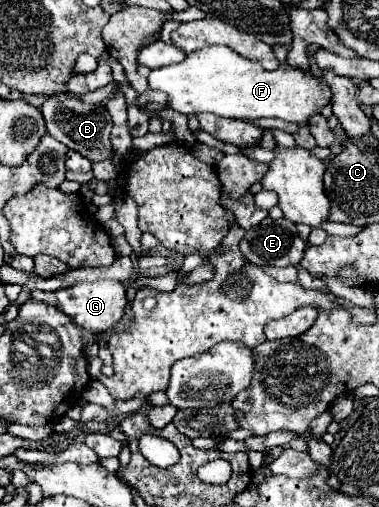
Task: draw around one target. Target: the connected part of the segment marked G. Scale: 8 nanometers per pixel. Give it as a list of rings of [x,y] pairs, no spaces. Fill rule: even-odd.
[[[100,279],[94,283],[78,283],[70,289],[60,289],[56,291],[56,297],[58,297],[58,309],[66,313],[72,321],[76,321],[80,327],[92,333],[106,333],[114,325],[118,325],[122,321],[124,307],[128,305],[124,285],[120,281],[108,281],[108,279]]]

